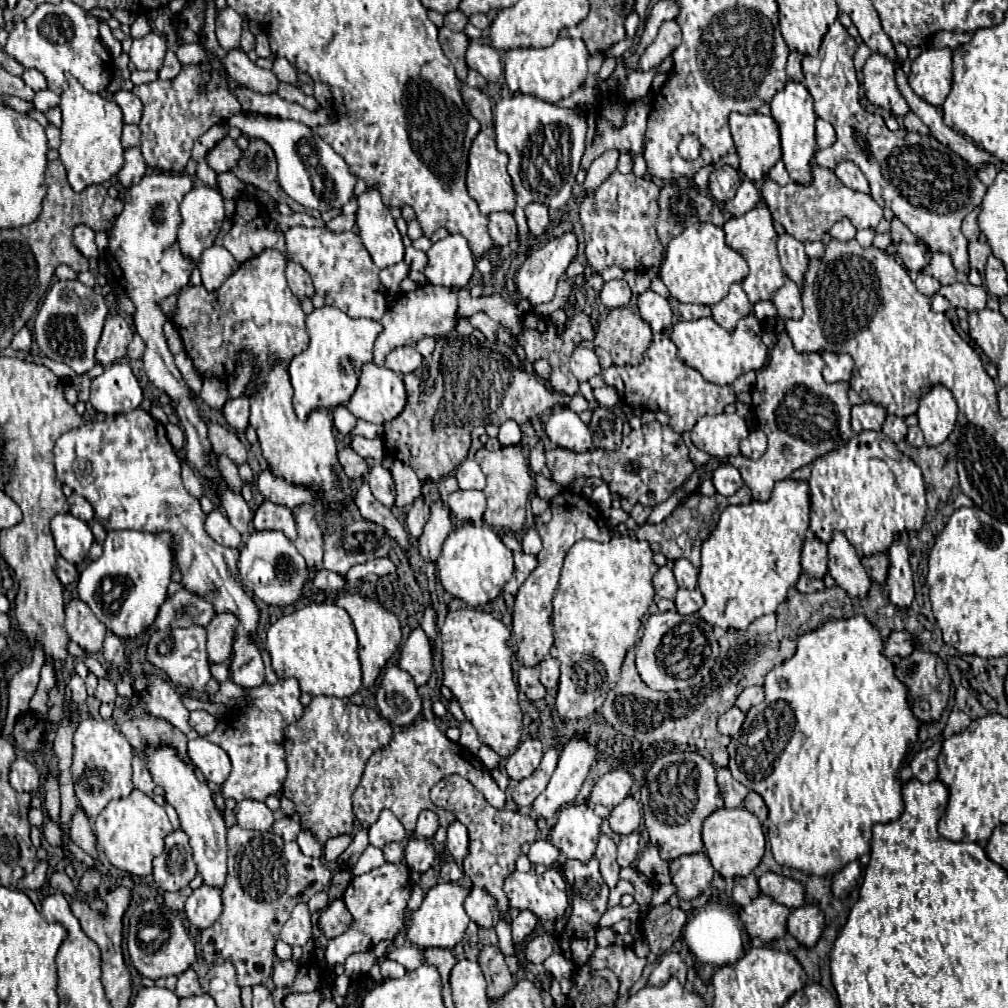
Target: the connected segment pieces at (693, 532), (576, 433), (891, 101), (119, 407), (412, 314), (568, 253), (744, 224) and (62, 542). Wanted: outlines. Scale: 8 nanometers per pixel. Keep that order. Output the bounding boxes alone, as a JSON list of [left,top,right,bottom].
[[636,485,752,568],[546,408,592,452],[864,54,910,116],[90,362,142,414],[374,286,458,366],[516,232,578,306],[724,206,784,304],[52,514,94,566]]

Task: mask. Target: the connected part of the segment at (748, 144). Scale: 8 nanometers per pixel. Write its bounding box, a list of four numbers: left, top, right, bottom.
[730,114,782,182]

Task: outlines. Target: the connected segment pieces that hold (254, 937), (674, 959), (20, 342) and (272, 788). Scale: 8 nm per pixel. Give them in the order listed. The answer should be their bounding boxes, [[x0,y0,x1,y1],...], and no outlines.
[[200,826,330,988],[650,952,686,986],[10,328,32,350],[206,678,302,816]]

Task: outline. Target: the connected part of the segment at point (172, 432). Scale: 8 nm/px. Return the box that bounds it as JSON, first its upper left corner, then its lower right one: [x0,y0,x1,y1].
[166,424,184,450]

